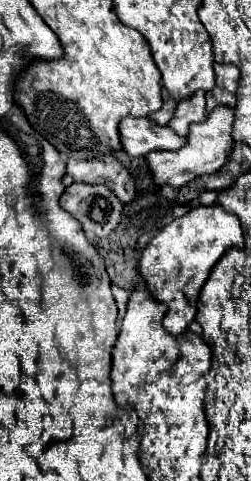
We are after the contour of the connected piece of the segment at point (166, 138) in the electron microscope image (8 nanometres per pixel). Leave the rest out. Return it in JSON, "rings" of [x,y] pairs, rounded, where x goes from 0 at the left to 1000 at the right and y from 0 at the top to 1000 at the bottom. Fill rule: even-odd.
{"rings":[[[506,241],[474,258],[482,299],[514,324],[578,324],[610,312],[705,312],[737,304],[737,283],[713,283],[673,262],[633,262],[594,245]]]}

